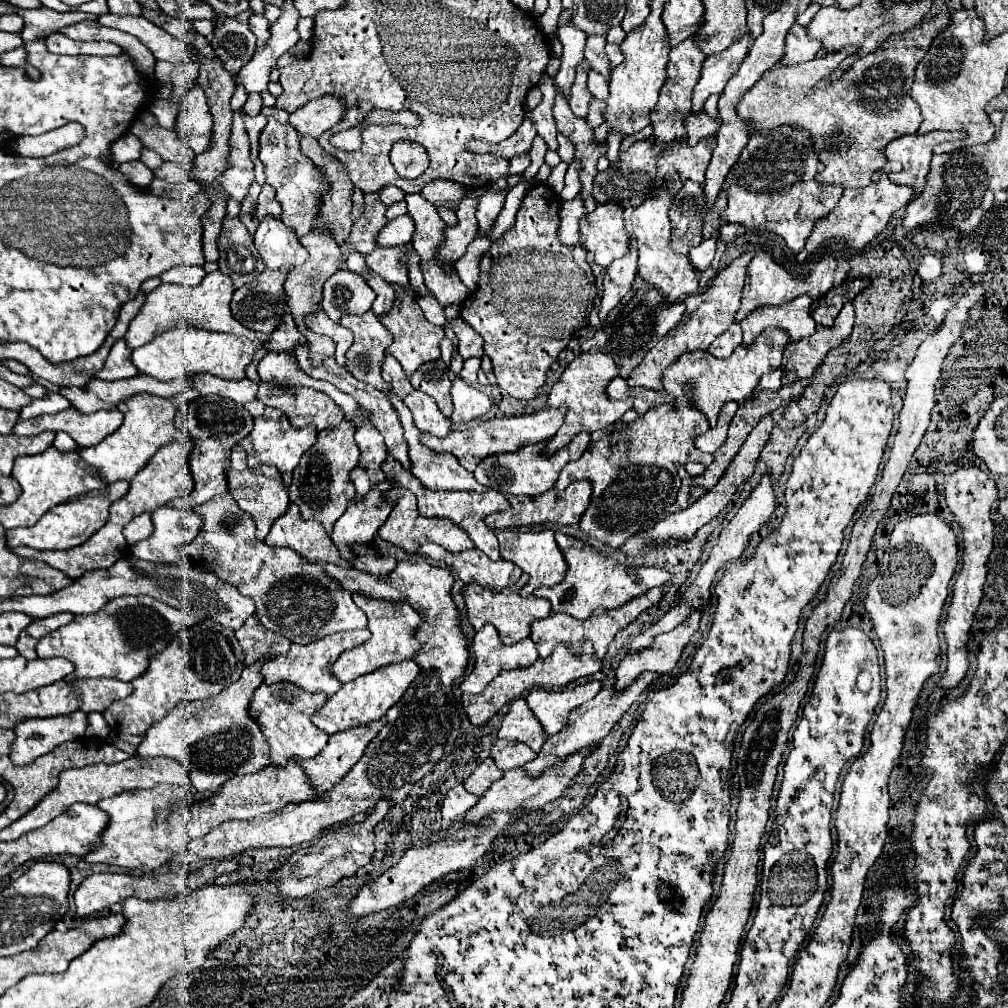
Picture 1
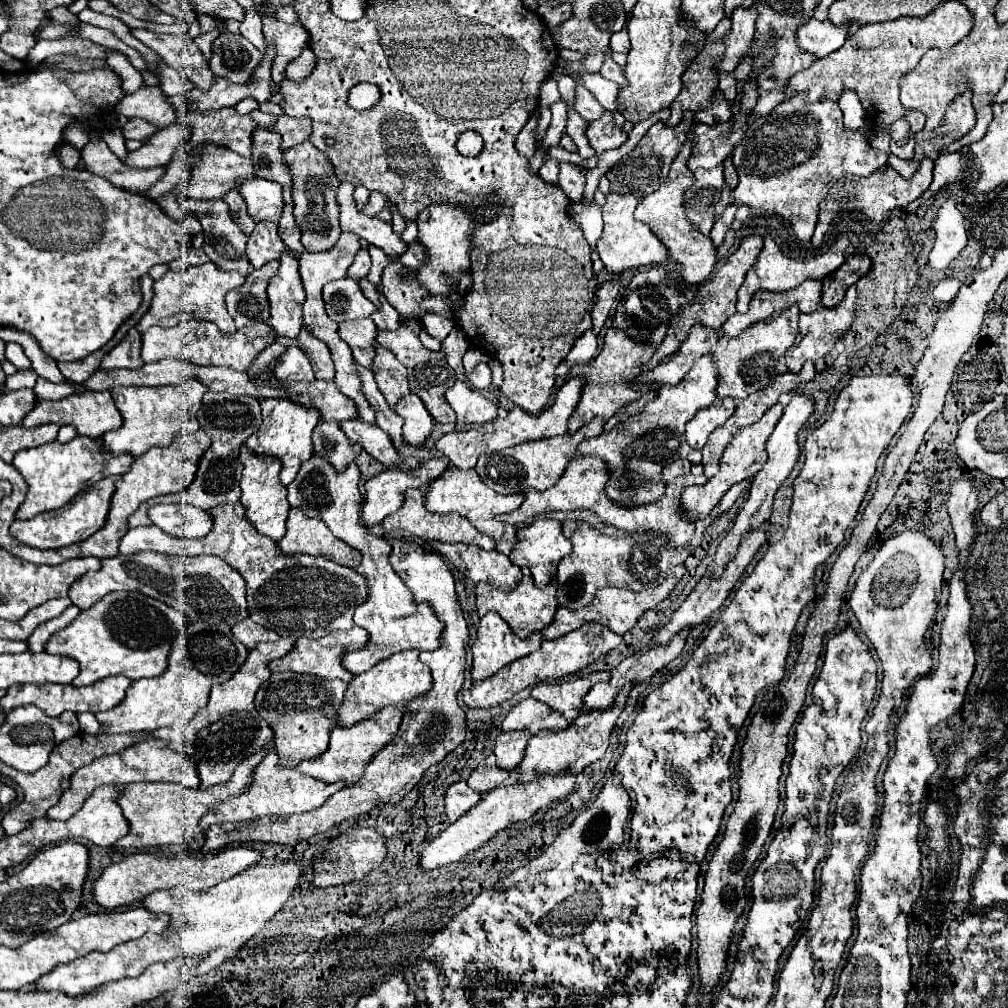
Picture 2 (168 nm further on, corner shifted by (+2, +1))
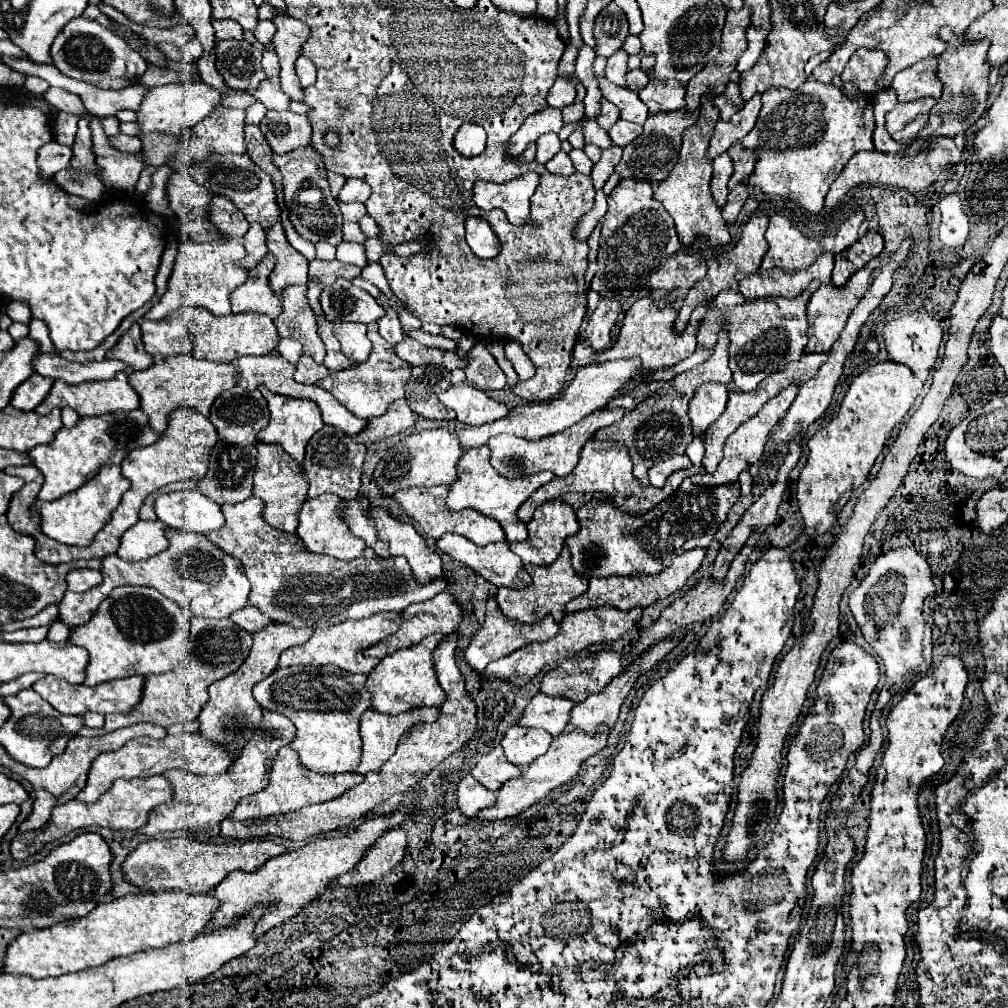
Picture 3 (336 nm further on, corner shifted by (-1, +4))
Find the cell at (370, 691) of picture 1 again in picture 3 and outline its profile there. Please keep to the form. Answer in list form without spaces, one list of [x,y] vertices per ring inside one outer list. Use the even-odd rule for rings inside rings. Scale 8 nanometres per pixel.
[[[429,635],[421,643],[395,651],[379,661],[379,665],[369,673],[367,689],[373,695],[373,709],[381,713],[403,713],[413,707],[441,705],[445,701],[445,691],[437,683],[437,673],[433,669],[433,649],[441,643],[443,635]]]

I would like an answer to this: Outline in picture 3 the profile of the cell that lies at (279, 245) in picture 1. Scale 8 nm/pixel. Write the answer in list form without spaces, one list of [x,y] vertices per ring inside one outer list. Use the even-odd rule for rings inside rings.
[[[251,225],[249,231],[247,231],[245,237],[243,237],[243,245],[245,245],[247,255],[245,255],[237,265],[239,265],[239,267],[245,267],[245,269],[251,269],[251,267],[255,267],[255,263],[267,253],[265,229],[259,227],[259,225]]]

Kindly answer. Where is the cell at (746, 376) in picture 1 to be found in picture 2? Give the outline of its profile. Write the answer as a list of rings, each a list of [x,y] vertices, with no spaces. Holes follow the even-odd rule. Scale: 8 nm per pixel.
[[[788,308],[780,314],[774,314],[770,320],[758,322],[756,326],[750,326],[744,334],[736,336],[736,338],[718,338],[716,332],[712,330],[704,330],[702,326],[692,328],[692,332],[688,334],[688,338],[682,342],[680,350],[672,356],[668,356],[664,362],[660,362],[646,378],[646,382],[656,384],[658,388],[662,386],[676,386],[684,374],[690,370],[690,366],[694,364],[696,358],[700,356],[710,356],[712,362],[718,368],[718,386],[716,386],[716,398],[748,398],[748,394],[768,386],[768,382],[778,376],[788,372],[786,362],[784,362],[784,352],[794,344],[794,338],[798,334],[798,310],[796,308]]]

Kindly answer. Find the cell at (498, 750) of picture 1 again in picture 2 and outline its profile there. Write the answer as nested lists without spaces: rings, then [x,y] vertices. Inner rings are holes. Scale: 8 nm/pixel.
[[[526,730],[520,732],[502,732],[496,738],[496,762],[502,770],[508,770],[510,776],[502,786],[514,785],[516,780],[520,777],[520,758],[524,754],[524,748],[528,744],[530,734]]]

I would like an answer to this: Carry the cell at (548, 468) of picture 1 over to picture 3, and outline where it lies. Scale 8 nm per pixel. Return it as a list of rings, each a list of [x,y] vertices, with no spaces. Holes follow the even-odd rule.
[[[617,407],[617,409],[599,409],[587,417],[583,417],[579,423],[567,427],[565,431],[561,431],[559,435],[549,435],[547,439],[539,439],[539,441],[525,441],[517,435],[493,435],[487,443],[491,447],[491,465],[493,469],[509,479],[515,477],[523,477],[523,475],[533,475],[539,471],[555,471],[557,477],[565,477],[569,475],[577,461],[579,461],[579,453],[583,449],[583,445],[593,437],[595,431],[599,431],[601,427],[607,427],[615,421],[619,421],[625,415],[625,409]]]

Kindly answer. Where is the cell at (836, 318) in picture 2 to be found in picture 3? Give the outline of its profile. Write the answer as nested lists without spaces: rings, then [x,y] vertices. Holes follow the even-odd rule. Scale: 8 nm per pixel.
[[[865,265],[861,271],[853,273],[851,279],[843,285],[843,287],[835,287],[833,283],[829,285],[821,285],[809,299],[807,305],[807,317],[809,317],[809,345],[805,351],[815,351],[815,353],[829,353],[831,345],[839,339],[839,333],[845,327],[847,321],[847,313],[851,313],[851,307],[855,307],[855,303],[859,303],[861,295],[867,291],[869,283],[871,283],[871,273],[873,273],[873,265]]]

